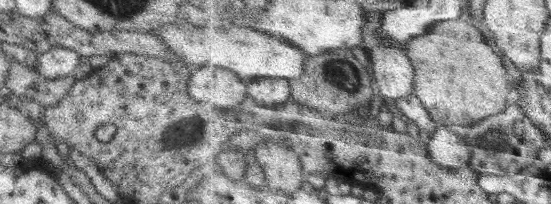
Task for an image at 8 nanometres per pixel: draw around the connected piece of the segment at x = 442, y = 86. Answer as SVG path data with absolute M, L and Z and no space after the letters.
M458 19L436 23L424 36L407 43L407 52L416 66L415 94L418 95L433 119L448 127L467 127L506 111L513 98L516 86L506 70L502 57L486 42L486 36L480 28L468 23L467 19Z

